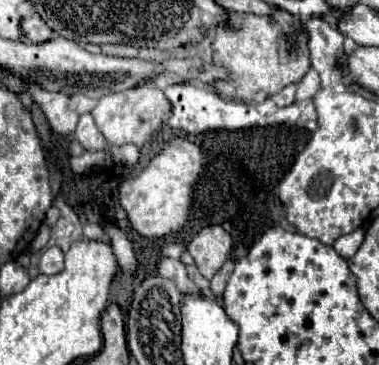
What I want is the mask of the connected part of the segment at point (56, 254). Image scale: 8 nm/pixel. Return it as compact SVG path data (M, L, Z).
M57 246L47 248L47 250L41 254L39 270L41 270L41 274L47 274L47 276L59 274L59 272L63 270L63 252L61 252L61 248L57 248Z

